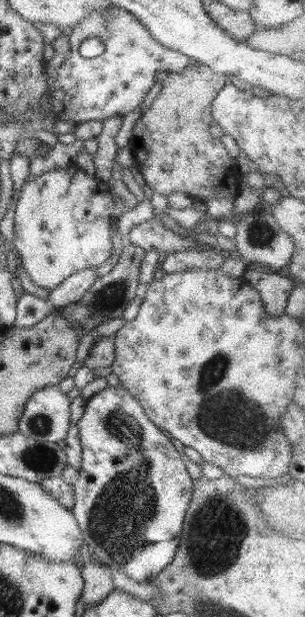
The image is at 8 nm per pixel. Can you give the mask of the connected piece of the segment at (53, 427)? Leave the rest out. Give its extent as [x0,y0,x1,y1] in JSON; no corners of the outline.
[18,384,70,442]

